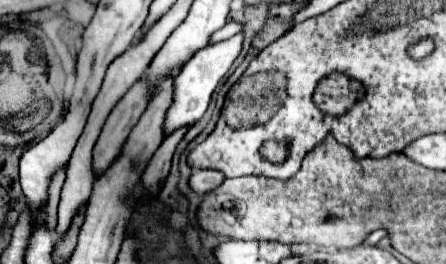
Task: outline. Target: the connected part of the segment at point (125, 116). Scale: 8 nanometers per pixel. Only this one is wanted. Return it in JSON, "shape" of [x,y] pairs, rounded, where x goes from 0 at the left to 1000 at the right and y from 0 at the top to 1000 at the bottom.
{"shape":[[[312,303],[258,394],[209,561],[209,606],[204,606],[209,659],[226,659],[262,598],[294,485],[312,462],[316,432],[325,424],[330,386],[334,386],[334,318],[325,303]]]}

